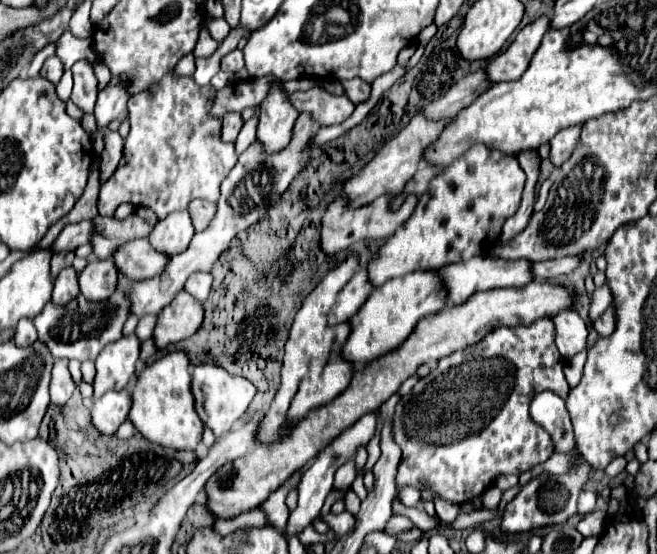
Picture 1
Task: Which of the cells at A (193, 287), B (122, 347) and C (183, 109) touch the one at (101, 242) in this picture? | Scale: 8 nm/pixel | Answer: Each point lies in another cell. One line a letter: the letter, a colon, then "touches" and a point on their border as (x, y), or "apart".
A: apart
B: apart
C: touches (105, 216)

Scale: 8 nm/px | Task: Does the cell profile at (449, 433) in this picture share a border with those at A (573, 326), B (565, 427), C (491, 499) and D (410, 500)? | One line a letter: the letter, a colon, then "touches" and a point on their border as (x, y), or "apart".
A: touches (554, 340)
B: touches (536, 422)
C: touches (487, 489)
D: touches (415, 488)

